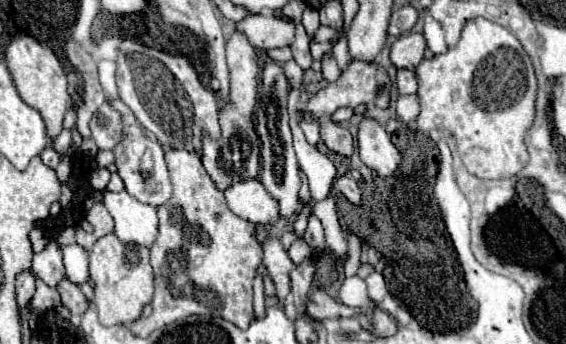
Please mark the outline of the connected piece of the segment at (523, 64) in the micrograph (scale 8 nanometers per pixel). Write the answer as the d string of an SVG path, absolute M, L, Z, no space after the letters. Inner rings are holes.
M475 18L475 20L471 20L471 22L463 28L461 40L459 40L453 48L449 48L449 50L443 52L443 54L433 56L431 60L423 60L415 70L417 70L417 78L419 78L417 94L419 94L419 98L421 98L421 114L417 116L417 128L419 128L421 132L429 132L429 130L433 130L433 128L437 128L437 130L449 130L449 132L453 134L455 142L457 142L457 152L459 152L459 156L461 156L465 168L467 168L473 176L477 176L477 178L511 178L511 176L517 176L517 174L525 168L525 164L529 162L529 152L527 152L527 146L525 146L525 134L527 134L527 130L531 128L531 124L533 124L533 120L535 120L537 76L535 76L531 58L527 56L527 52L523 50L519 38L517 38L511 30L507 30L507 28L503 28L503 26L495 24L495 22L491 22L491 20L487 20L487 18Z

